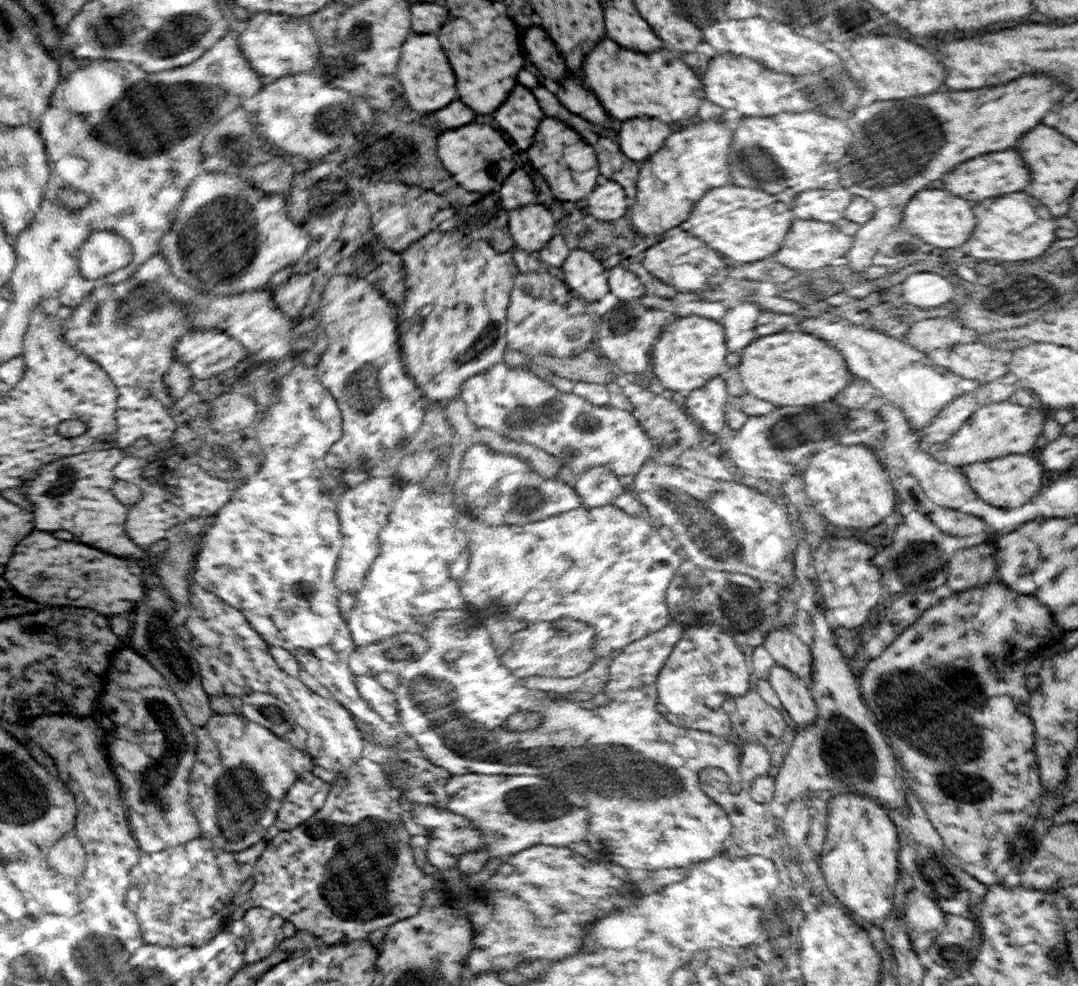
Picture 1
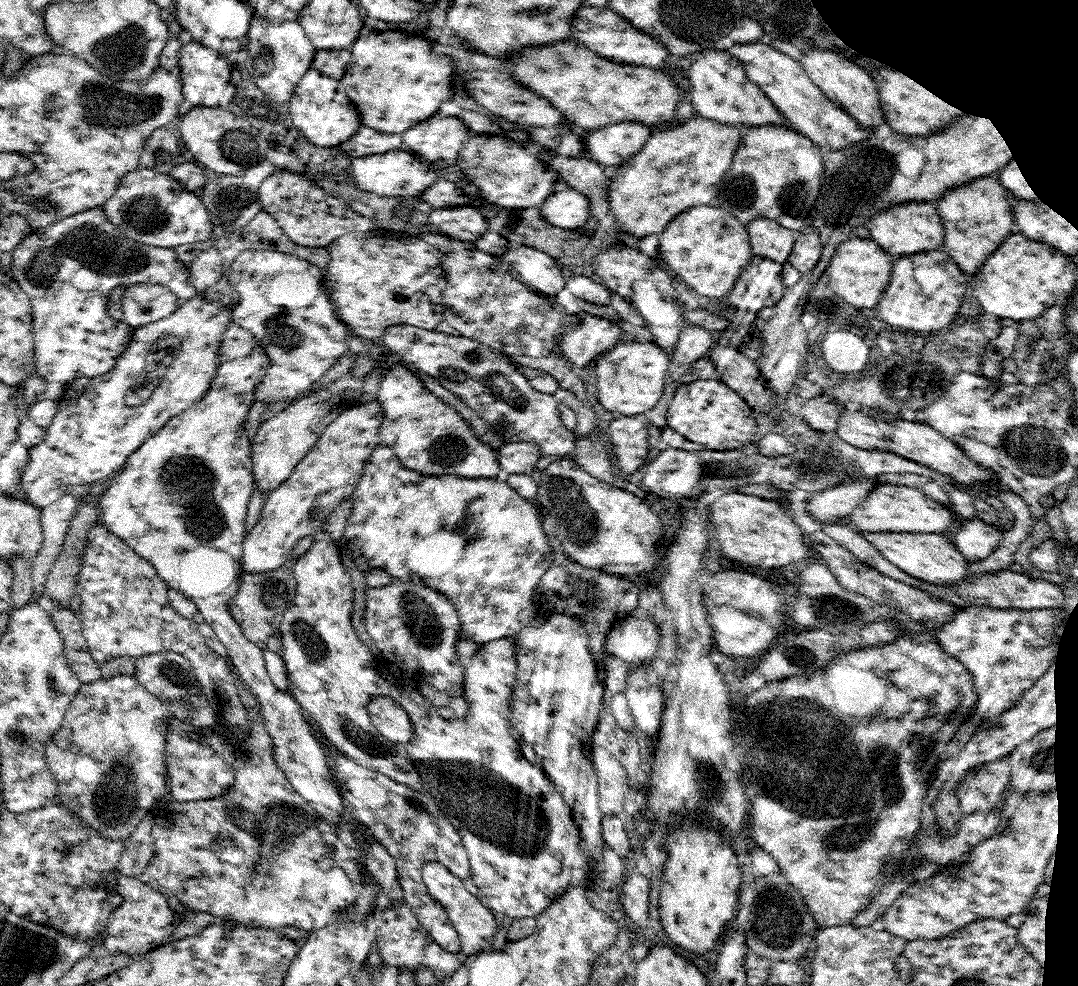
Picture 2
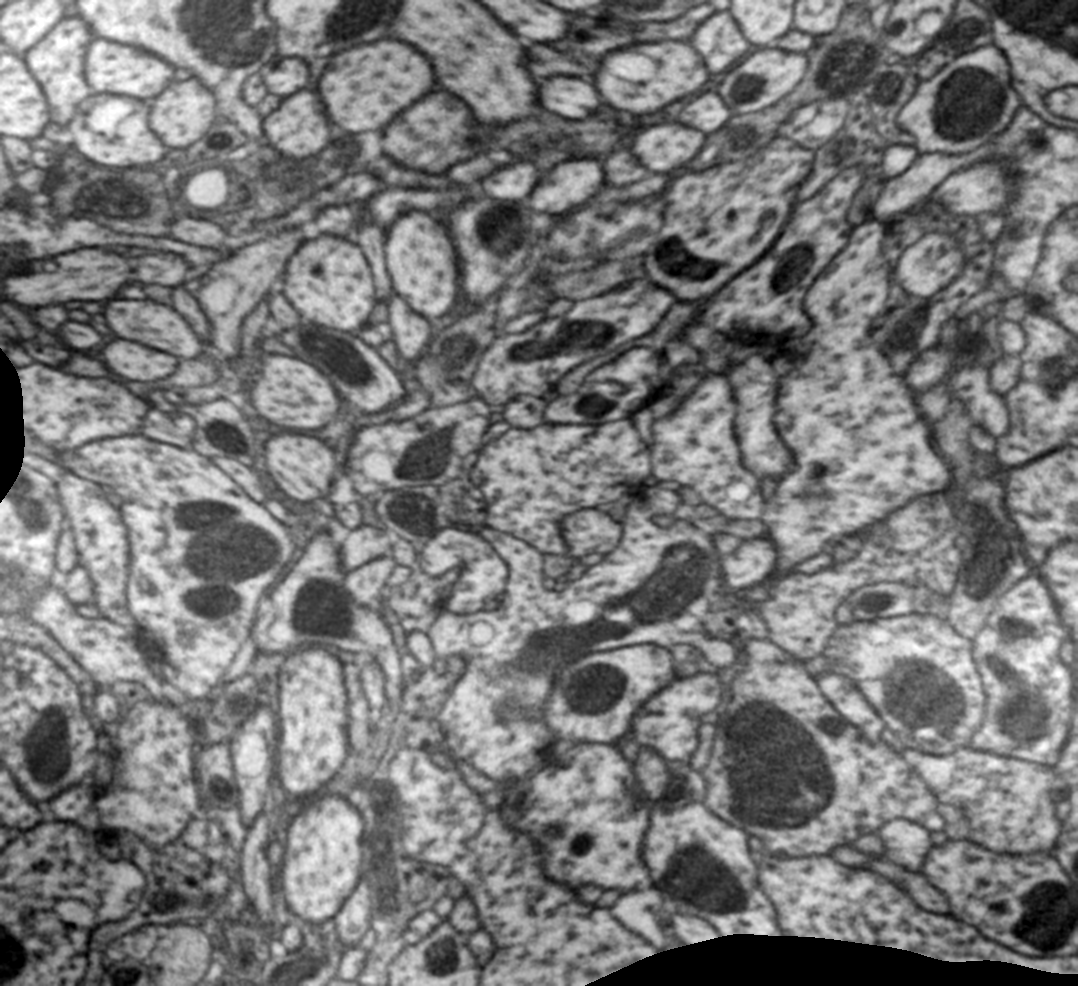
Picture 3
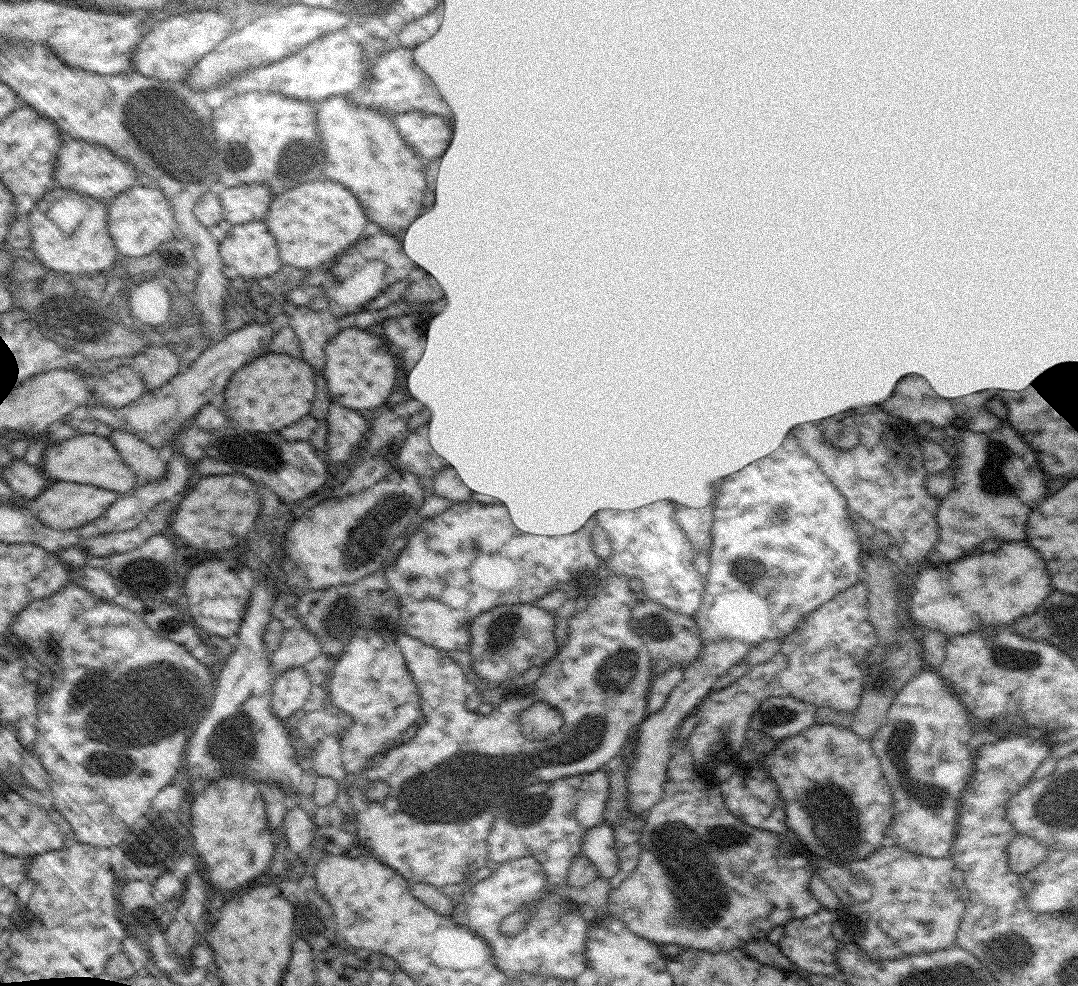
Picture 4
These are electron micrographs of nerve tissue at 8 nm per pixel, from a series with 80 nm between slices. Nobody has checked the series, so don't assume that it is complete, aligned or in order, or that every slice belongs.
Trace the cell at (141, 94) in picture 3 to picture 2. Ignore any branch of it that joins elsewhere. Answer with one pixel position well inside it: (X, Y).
(913, 228)

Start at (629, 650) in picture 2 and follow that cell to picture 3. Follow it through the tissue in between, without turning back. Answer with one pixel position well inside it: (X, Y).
(371, 541)

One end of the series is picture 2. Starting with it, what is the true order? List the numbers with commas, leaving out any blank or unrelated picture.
2, 4, 1, 3

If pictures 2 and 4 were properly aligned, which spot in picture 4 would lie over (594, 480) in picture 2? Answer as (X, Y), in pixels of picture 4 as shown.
(366, 488)

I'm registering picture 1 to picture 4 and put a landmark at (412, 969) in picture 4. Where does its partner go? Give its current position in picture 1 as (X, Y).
(676, 956)

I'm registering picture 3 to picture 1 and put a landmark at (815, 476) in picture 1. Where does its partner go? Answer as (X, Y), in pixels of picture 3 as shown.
(324, 393)

